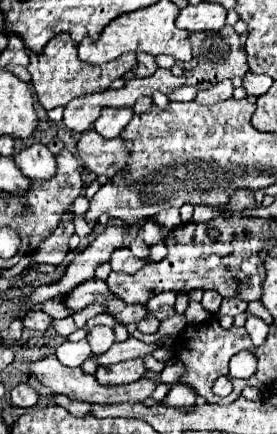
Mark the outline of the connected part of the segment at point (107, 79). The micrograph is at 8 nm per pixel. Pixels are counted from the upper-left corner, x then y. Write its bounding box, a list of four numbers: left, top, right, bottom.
[27,34,135,110]

